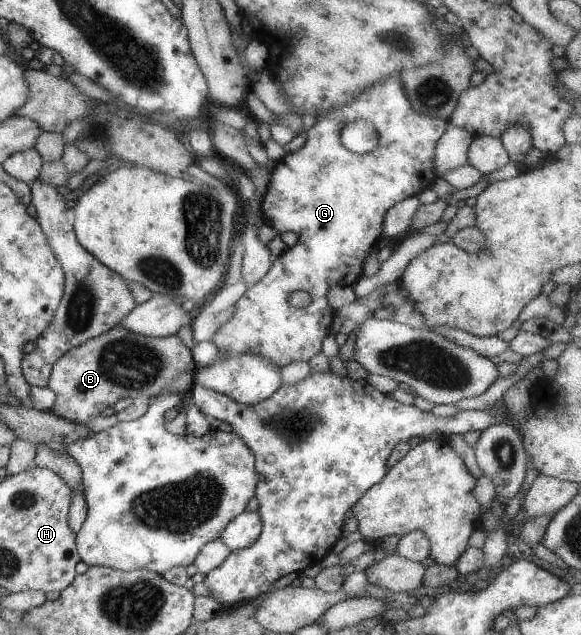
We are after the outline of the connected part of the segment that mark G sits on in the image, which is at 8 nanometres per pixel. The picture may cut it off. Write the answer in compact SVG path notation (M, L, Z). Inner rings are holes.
M395 73L365 89L365 93L357 95L349 105L317 115L316 120L315 125L306 131L307 141L303 147L294 153L286 153L281 161L276 161L270 172L267 193L261 200L261 218L264 223L279 233L294 231L299 235L298 242L275 259L271 269L257 285L247 289L236 303L233 317L213 334L210 340L219 349L219 360L231 359L243 353L255 353L265 357L265 361L283 367L292 361L308 362L321 352L323 340L332 332L333 324L333 318L323 319L323 315L329 313L335 317L335 311L329 309L329 289L337 285L353 286L362 277L365 259L383 235L387 210L398 201L425 191L438 177L433 165L435 148L437 140L441 139L450 124L446 120L413 111L400 76ZM363 117L369 119L378 131L377 147L368 155L351 152L341 143L343 127ZM292 291L307 291L311 303L301 309L294 307L289 303L289 293Z

